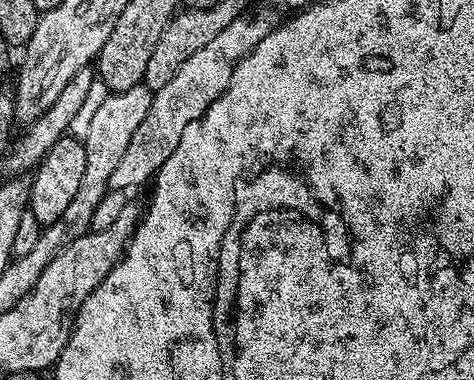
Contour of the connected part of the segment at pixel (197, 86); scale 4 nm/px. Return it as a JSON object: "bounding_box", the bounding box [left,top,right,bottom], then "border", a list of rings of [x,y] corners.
{"bounding_box":[110,17,271,192],"border":[[[242,17],[231,21],[223,33],[219,33],[193,54],[171,81],[163,85],[163,89],[153,92],[151,109],[147,109],[147,117],[135,129],[126,152],[119,160],[115,173],[111,173],[110,188],[115,191],[128,192],[129,187],[141,187],[156,176],[157,171],[175,153],[175,145],[179,145],[179,137],[183,137],[183,129],[191,125],[209,106],[225,92],[233,76],[233,69],[244,55],[250,55],[263,41],[263,37],[271,30],[271,23],[265,19],[249,19]]]}

